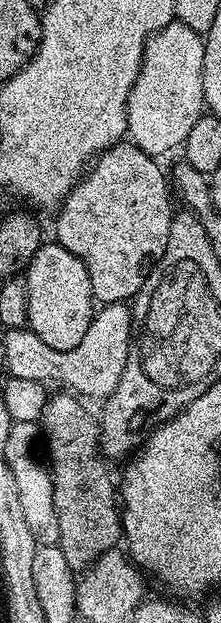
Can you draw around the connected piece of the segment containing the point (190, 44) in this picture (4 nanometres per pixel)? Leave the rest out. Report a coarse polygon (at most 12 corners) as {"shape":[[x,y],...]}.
{"shape":[[178,21],[147,40],[127,135],[147,155],[182,148],[195,115],[175,87],[202,77],[204,36]]}

